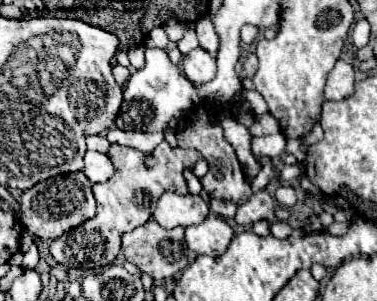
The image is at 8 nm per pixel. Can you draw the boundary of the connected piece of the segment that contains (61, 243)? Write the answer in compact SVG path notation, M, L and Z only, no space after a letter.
M167 141L159 143L153 149L153 155L157 157L157 167L147 169L145 167L145 153L123 147L123 145L111 145L109 147L109 159L115 165L115 173L105 183L93 185L93 195L97 201L97 215L61 237L49 241L51 255L57 263L65 267L79 267L79 269L95 269L109 265L119 253L121 253L121 235L125 231L133 231L135 227L147 223L155 211L157 199L165 191L175 191L179 195L187 193L187 183L183 177L185 167L193 167L195 161L201 159L201 153L195 149L171 149Z

